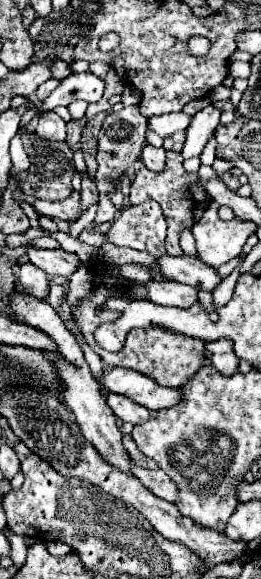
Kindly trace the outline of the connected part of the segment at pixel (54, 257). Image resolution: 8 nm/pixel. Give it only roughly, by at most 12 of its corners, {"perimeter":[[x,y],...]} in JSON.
{"perimeter":[[27,242],[29,262],[43,272],[71,276],[79,262],[65,250],[35,248]]}

